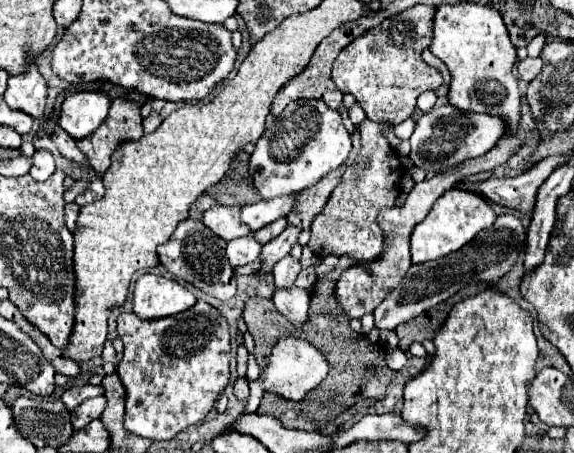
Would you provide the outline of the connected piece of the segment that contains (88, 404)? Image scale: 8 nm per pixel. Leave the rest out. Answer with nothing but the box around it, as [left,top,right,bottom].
[72,396,106,430]

